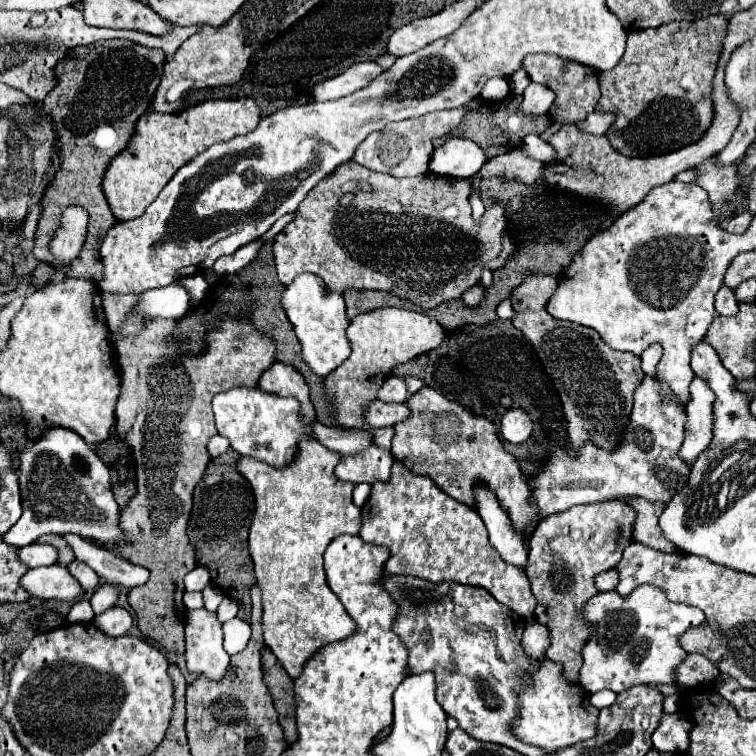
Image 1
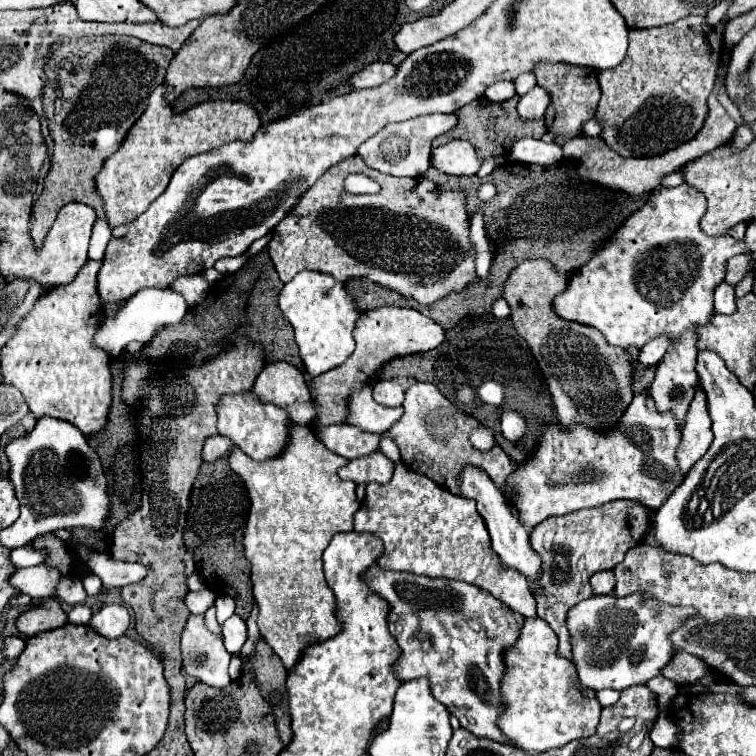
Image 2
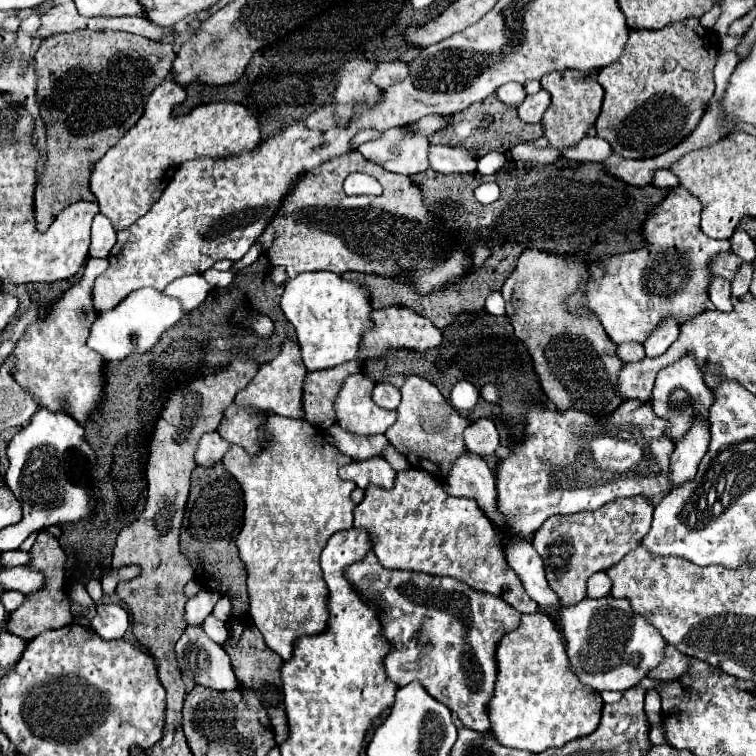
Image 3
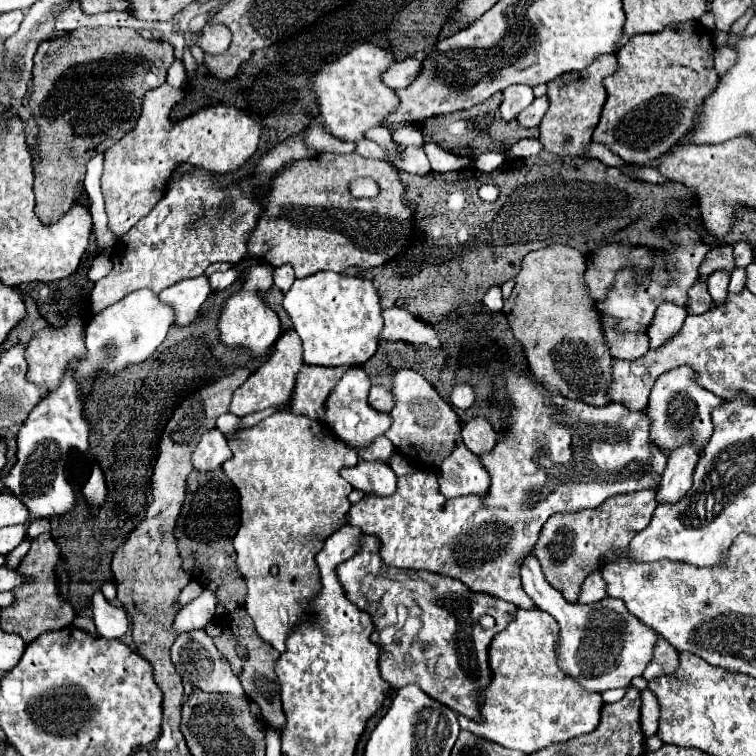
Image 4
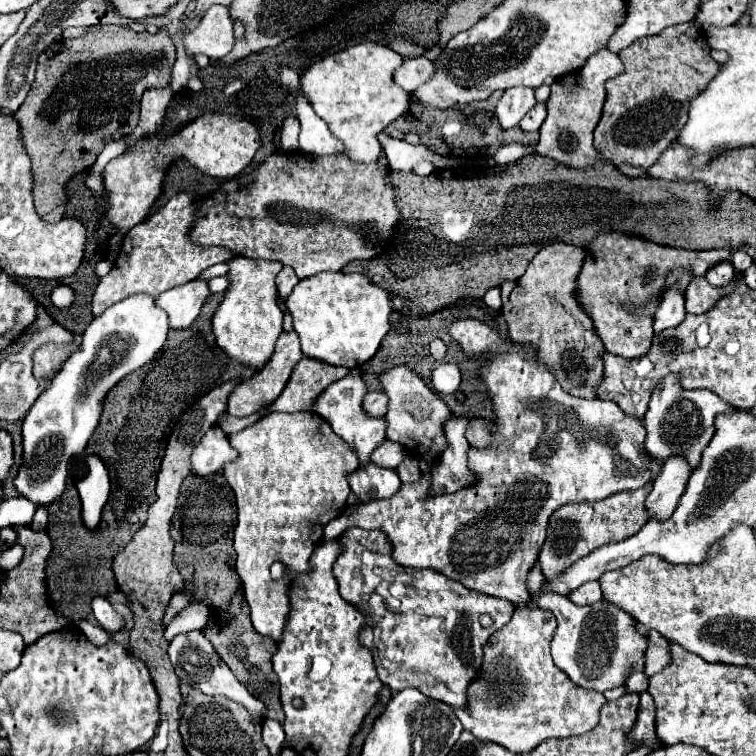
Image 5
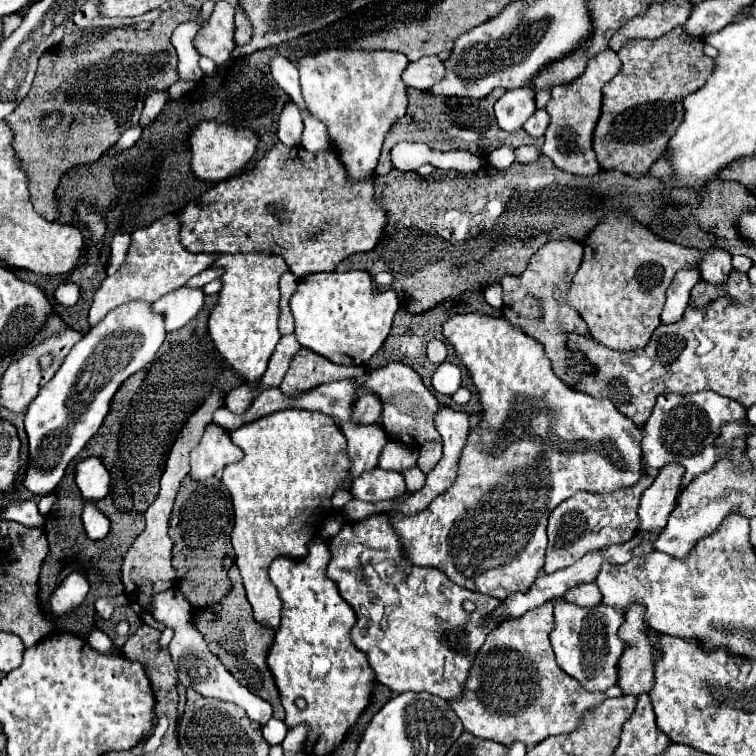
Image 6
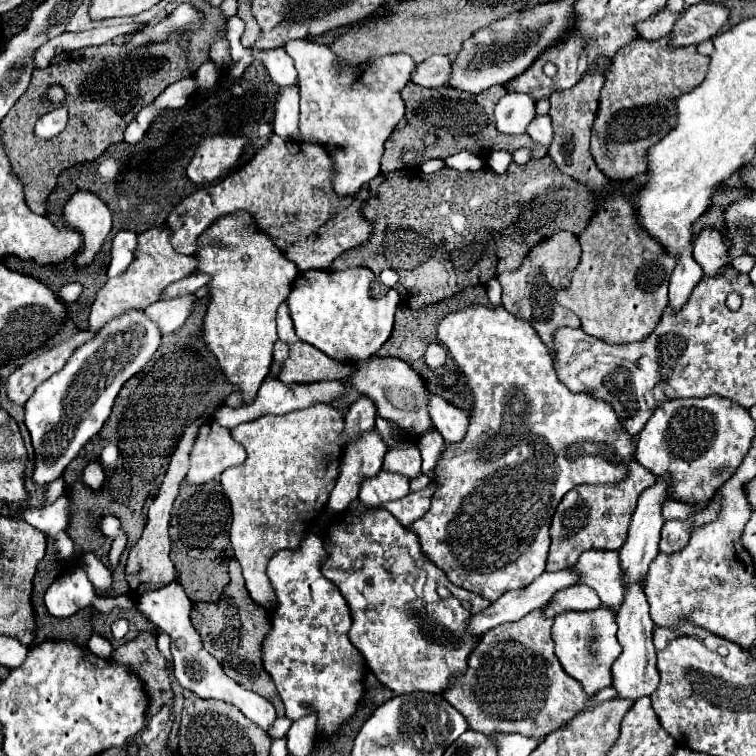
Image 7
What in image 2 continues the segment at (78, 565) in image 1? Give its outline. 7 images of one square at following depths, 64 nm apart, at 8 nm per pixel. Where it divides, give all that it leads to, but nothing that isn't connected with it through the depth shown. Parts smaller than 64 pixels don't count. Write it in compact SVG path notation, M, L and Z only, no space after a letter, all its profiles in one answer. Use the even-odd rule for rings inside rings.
M88 572L84 578L82 578L82 584L84 584L84 590L88 592L88 596L92 596L92 598L96 598L96 596L100 596L100 578L96 576L96 574L92 574L92 572Z

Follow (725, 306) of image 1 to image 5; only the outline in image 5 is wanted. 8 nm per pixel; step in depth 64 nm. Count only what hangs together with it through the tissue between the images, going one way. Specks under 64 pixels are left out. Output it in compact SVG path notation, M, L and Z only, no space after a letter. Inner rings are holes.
M720 262L720 264L714 264L708 272L706 272L706 280L712 284L712 286L726 286L730 284L730 280L734 278L734 266L730 262Z

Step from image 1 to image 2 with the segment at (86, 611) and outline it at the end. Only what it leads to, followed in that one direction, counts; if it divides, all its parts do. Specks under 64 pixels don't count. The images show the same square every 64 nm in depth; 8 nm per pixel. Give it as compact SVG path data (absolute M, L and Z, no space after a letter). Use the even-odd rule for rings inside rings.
M76 605L68 613L68 622L76 625L88 625L92 615L92 609L87 605Z

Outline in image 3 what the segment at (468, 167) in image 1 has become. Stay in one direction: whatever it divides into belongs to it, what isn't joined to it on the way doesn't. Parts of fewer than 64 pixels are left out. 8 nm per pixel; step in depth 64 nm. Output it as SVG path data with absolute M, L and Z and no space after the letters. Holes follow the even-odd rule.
M430 146L428 150L430 168L440 174L466 174L476 172L476 158L468 154L464 148L448 148L448 146Z

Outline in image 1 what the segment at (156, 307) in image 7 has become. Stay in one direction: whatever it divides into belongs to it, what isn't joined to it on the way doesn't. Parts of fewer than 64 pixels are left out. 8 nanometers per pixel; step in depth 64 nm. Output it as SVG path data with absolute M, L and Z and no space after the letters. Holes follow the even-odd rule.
M196 274L196 276L186 276L184 280L178 280L178 284L182 284L184 288L186 288L186 292L188 292L188 296L192 298L192 300L196 300L196 302L200 302L204 296L206 296L206 292L208 292L208 282L206 282L206 278L202 276L202 274Z

